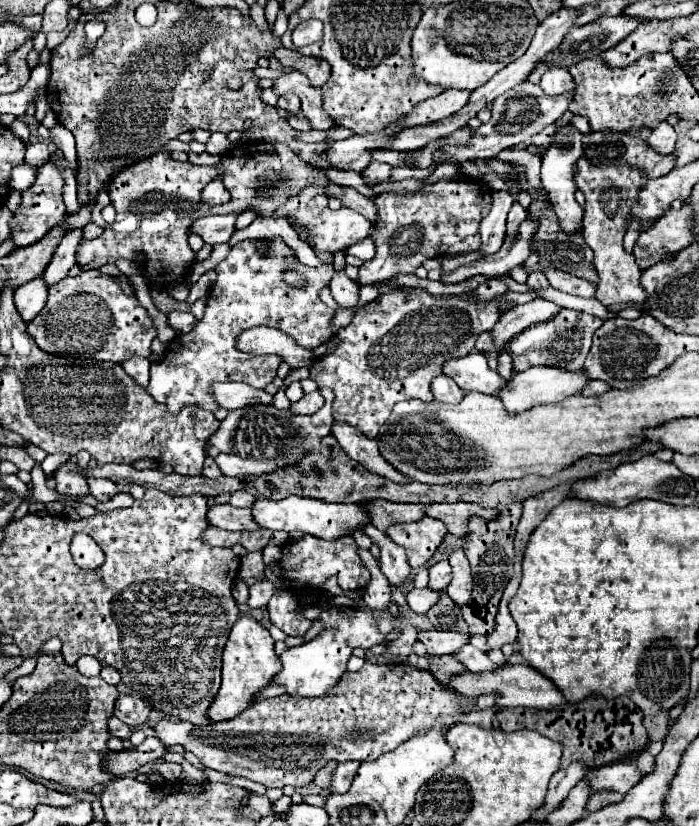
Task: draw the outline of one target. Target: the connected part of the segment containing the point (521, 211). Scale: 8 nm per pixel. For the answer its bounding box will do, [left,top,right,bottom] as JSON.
[506,202,528,236]

